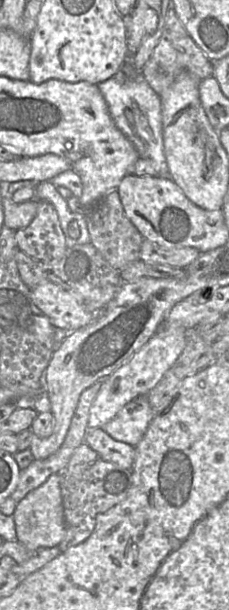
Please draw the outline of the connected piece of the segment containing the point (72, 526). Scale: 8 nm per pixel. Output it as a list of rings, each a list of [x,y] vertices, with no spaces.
[[[87,444],[78,446],[69,459],[68,464],[57,472],[60,479],[60,490],[63,505],[65,535],[58,545],[61,552],[84,542],[94,531],[98,515],[109,511],[122,502],[132,485],[132,470],[103,460]]]

